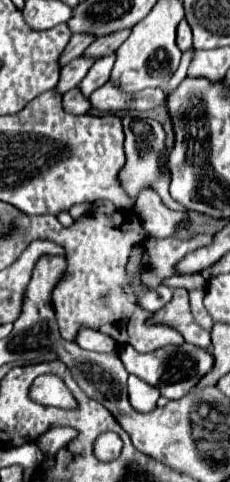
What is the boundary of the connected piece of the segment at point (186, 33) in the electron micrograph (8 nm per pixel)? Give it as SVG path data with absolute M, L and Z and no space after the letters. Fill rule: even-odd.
M181 20L181 24L177 26L177 46L185 52L191 48L191 28L187 24L187 20Z

